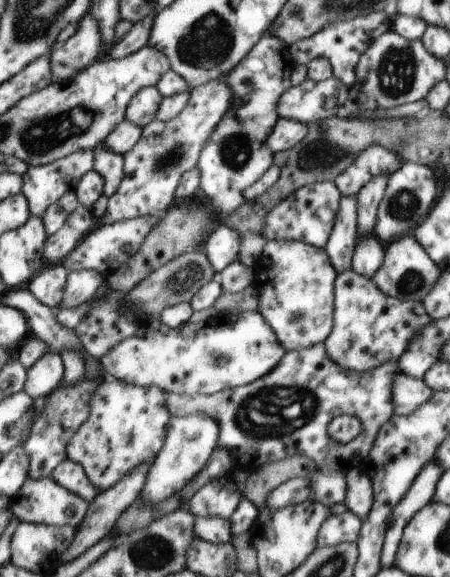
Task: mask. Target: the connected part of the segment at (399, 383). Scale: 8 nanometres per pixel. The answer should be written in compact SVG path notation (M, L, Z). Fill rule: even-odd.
M402 372L395 375L391 392L394 414L401 416L410 415L433 394L433 390L423 379L413 378Z

